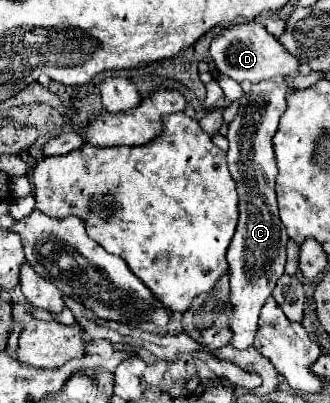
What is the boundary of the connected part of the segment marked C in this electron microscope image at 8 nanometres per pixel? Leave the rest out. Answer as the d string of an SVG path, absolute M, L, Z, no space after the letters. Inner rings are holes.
M261 81L251 85L239 99L237 117L229 123L227 139L227 165L237 181L239 193L239 225L233 241L227 249L231 291L229 299L233 305L233 315L229 317L229 329L233 331L231 345L235 349L249 349L255 339L255 329L259 329L257 319L261 305L271 297L275 281L283 275L285 267L285 225L277 213L275 199L275 177L277 163L273 155L273 135L281 115L285 113L285 97L289 85L287 81Z

